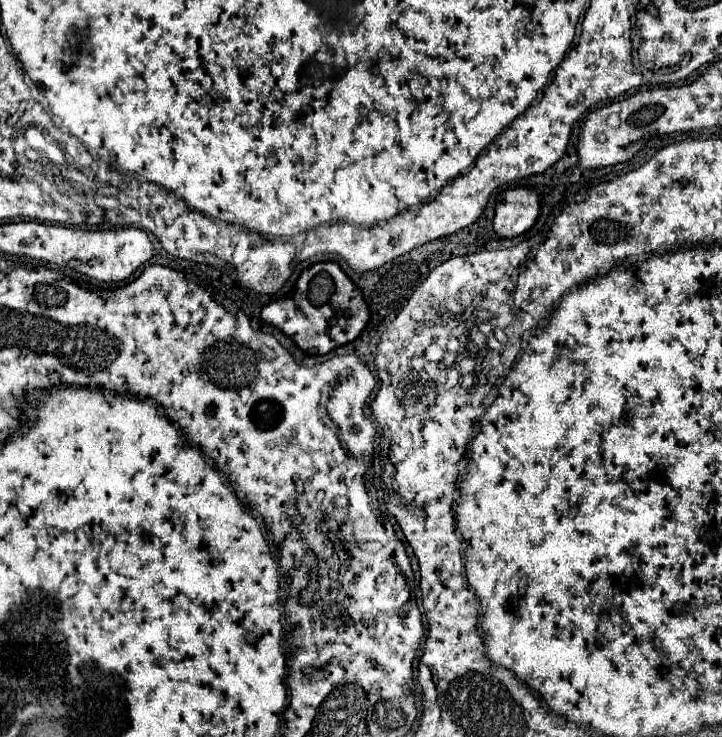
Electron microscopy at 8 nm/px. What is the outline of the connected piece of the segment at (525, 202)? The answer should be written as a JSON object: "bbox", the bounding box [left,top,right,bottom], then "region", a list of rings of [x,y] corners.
{"bbox":[494,187,540,237],"region":[[[514,187],[500,193],[494,207],[494,233],[498,237],[518,237],[526,233],[540,213],[540,195],[534,189]]]}

